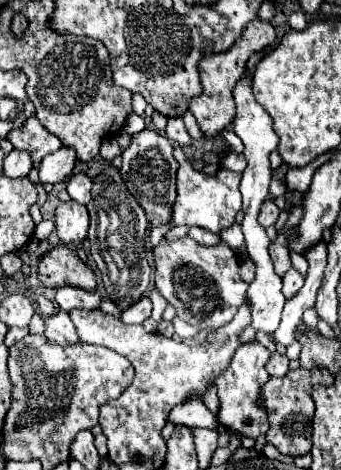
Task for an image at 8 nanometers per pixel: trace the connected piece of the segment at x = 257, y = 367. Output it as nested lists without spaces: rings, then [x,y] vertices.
[[[257,341],[253,343],[245,343],[239,347],[239,351],[233,355],[233,361],[229,363],[229,369],[225,369],[225,373],[221,373],[221,377],[217,377],[215,385],[219,391],[219,415],[217,421],[233,431],[239,431],[241,435],[249,435],[249,437],[259,437],[261,433],[267,433],[269,429],[269,421],[267,421],[267,411],[257,407],[257,399],[261,393],[261,385],[269,379],[269,373],[265,369],[265,359],[271,353]]]

